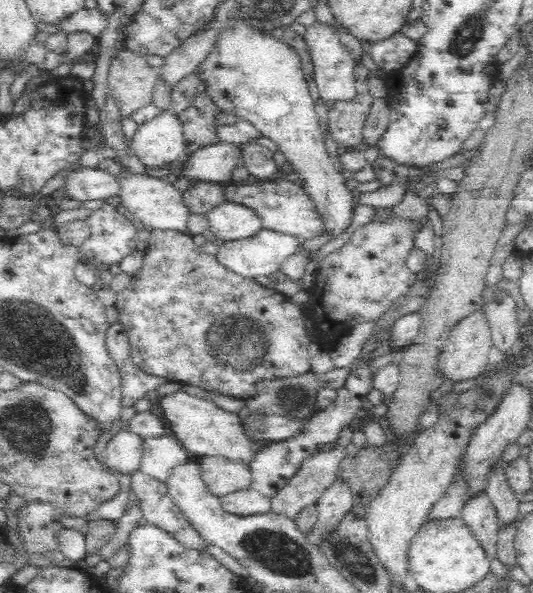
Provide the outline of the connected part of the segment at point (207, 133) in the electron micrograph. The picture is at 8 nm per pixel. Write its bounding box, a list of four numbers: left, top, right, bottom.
[176,77,226,155]

